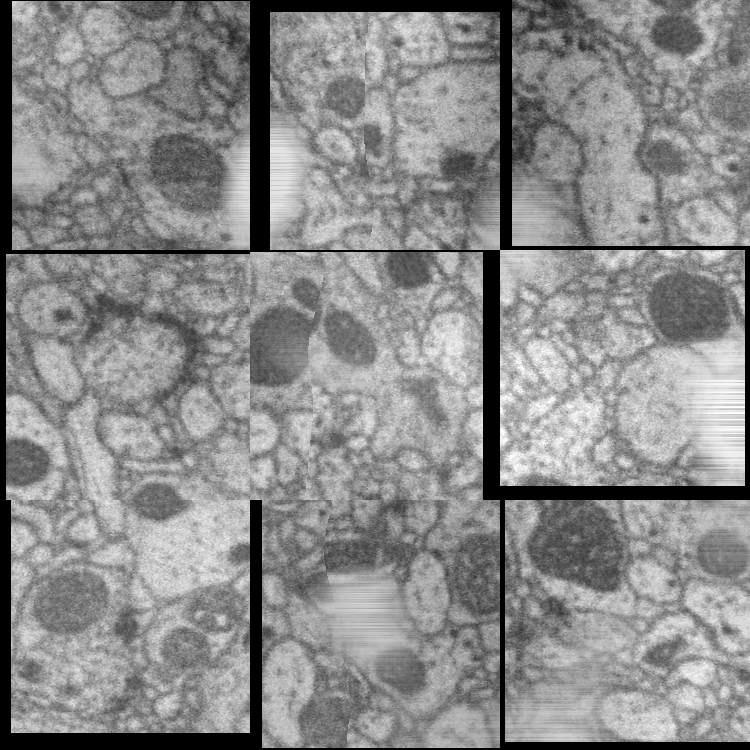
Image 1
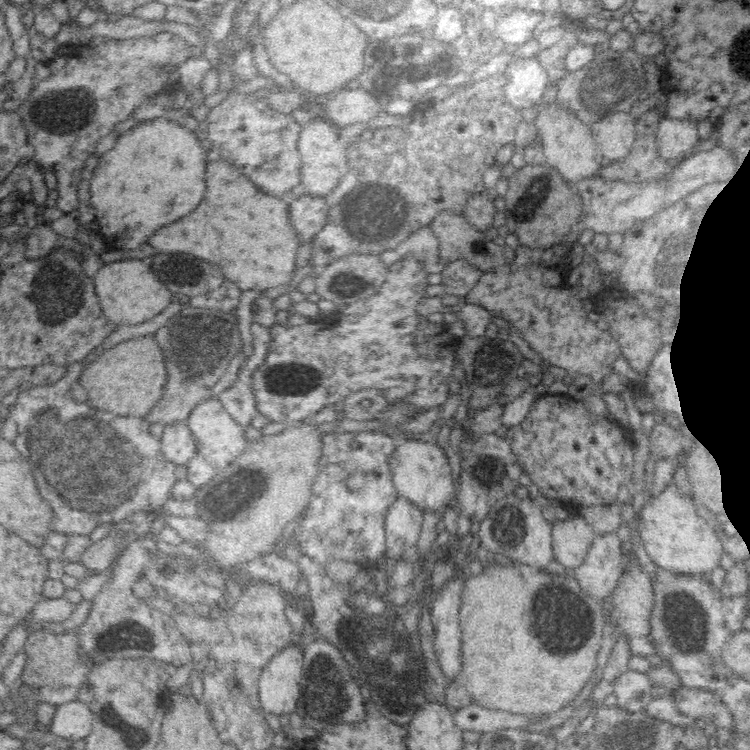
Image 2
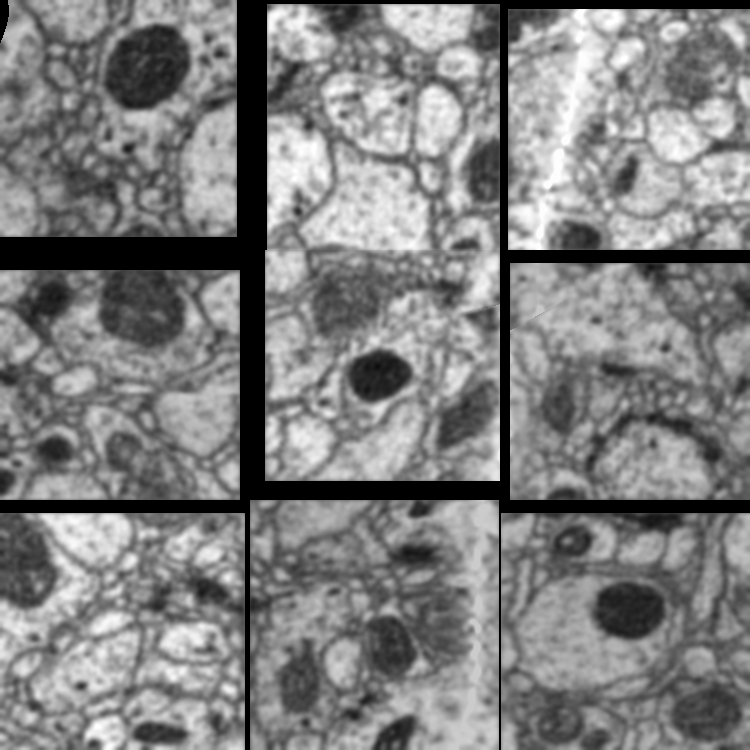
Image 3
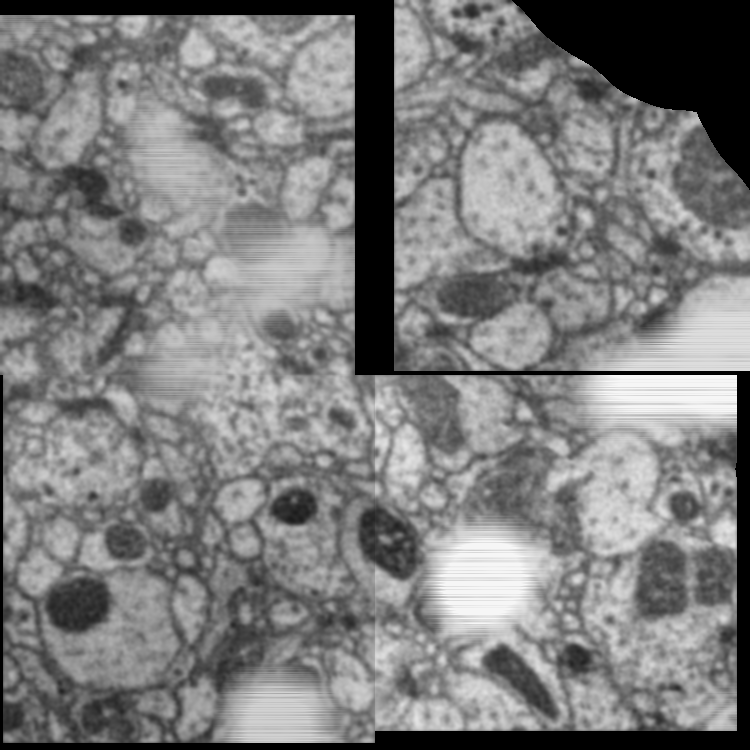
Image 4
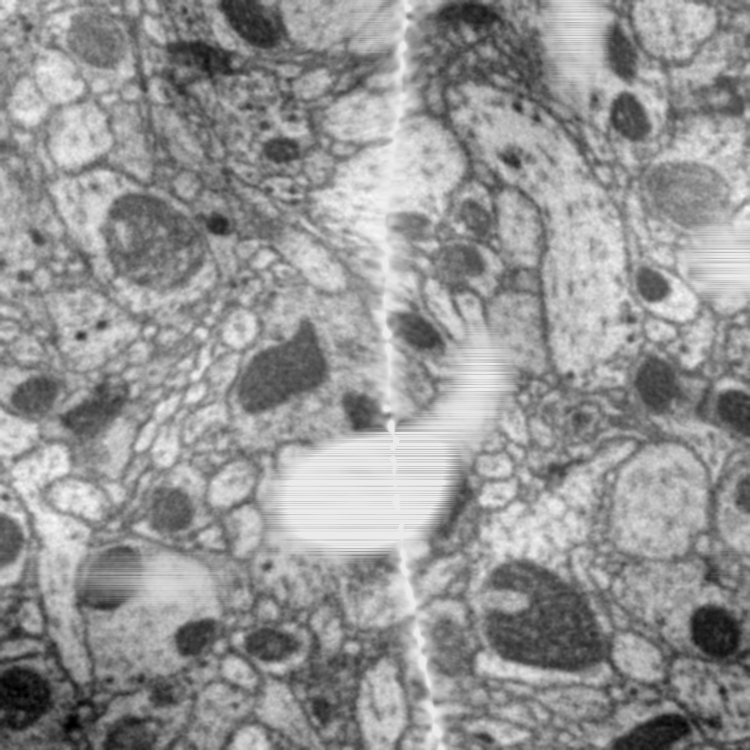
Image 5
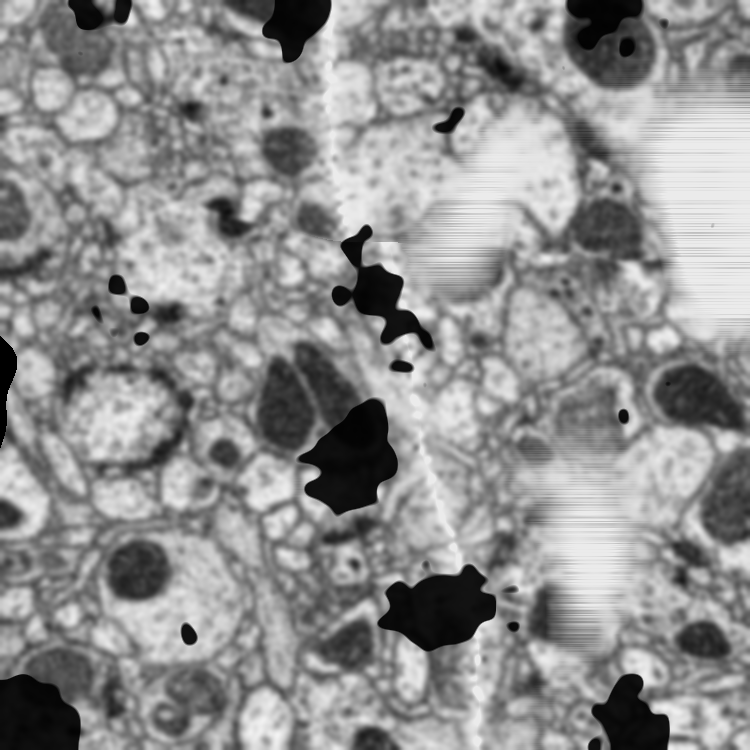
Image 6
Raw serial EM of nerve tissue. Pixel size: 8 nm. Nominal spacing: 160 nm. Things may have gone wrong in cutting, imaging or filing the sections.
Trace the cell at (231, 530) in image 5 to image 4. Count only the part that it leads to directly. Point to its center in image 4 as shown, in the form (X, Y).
(243, 542)

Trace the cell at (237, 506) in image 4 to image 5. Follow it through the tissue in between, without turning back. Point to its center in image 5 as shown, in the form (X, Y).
(231, 485)

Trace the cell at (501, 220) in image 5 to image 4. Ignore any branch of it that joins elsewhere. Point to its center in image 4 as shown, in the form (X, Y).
(518, 337)

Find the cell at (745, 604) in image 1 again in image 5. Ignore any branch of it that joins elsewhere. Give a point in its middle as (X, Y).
(732, 705)

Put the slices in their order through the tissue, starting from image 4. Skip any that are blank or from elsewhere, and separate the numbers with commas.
4, 2, 3, 6, 1, 5

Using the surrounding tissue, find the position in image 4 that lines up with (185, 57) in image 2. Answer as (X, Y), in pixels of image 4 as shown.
(490, 76)

